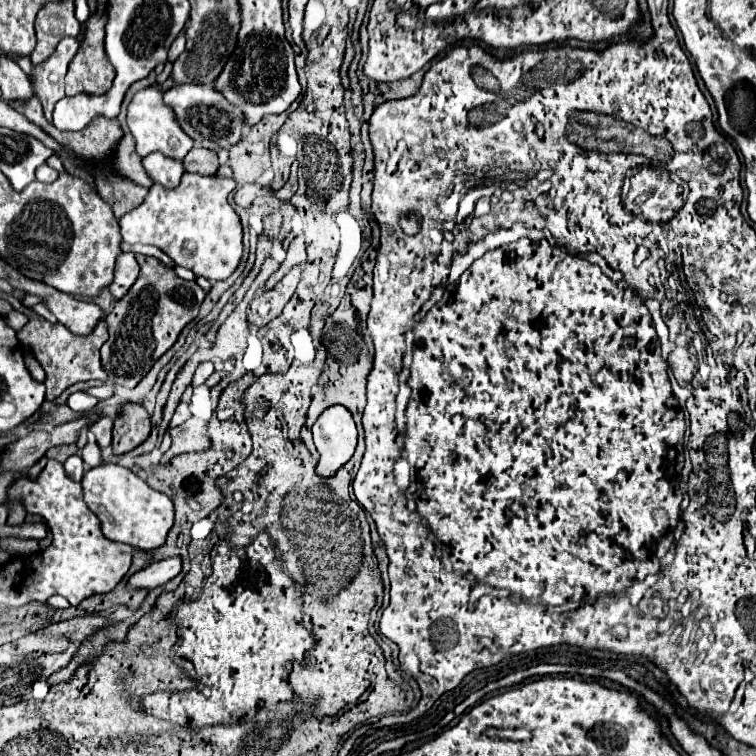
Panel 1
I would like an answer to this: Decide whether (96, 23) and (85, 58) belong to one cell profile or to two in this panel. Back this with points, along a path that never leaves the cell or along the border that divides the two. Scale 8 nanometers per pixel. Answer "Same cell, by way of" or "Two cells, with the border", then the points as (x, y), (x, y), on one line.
Same cell, by way of (91, 50)

